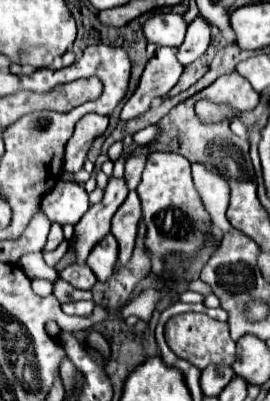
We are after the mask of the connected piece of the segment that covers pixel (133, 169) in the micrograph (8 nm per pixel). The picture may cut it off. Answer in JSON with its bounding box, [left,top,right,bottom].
[125,150,149,190]

